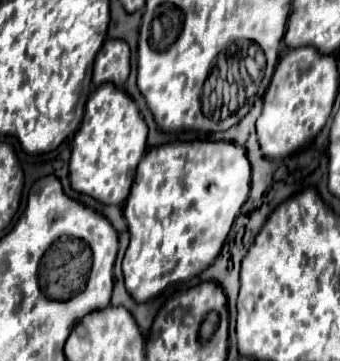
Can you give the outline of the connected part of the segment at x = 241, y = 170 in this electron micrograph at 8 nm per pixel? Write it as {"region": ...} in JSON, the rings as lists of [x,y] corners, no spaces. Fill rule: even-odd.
{"region":[[[187,141],[151,147],[141,159],[123,207],[131,243],[123,259],[125,287],[137,303],[159,295],[169,283],[191,279],[219,255],[235,215],[249,197],[247,151],[227,141]]]}

